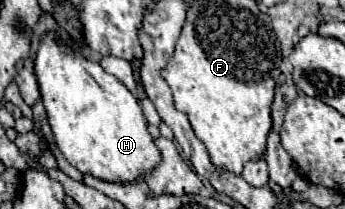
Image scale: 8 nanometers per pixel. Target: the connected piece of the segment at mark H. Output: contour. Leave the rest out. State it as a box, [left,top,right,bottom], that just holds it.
[34,30,160,182]

